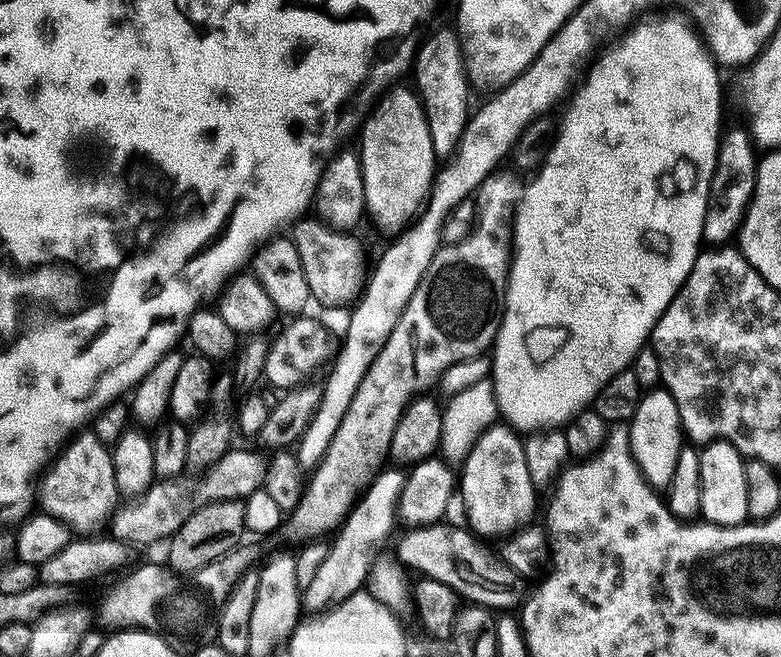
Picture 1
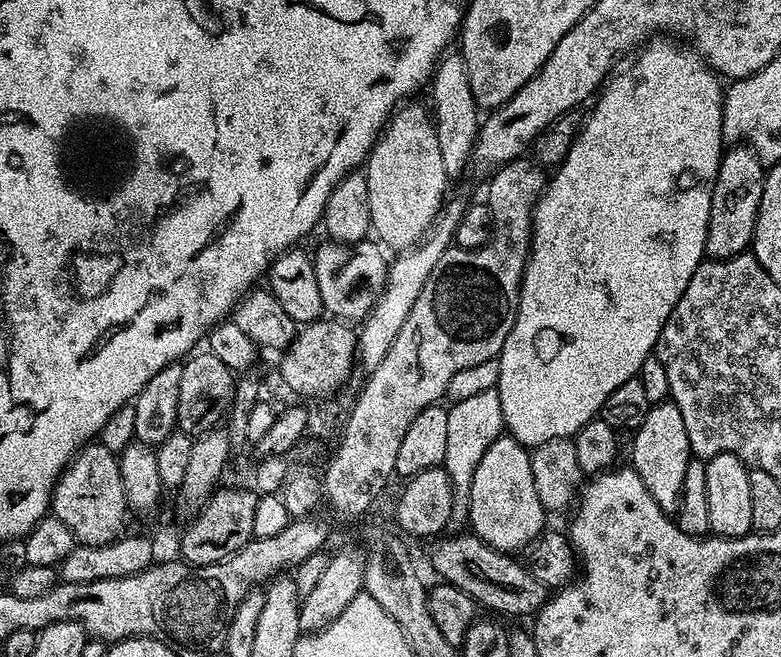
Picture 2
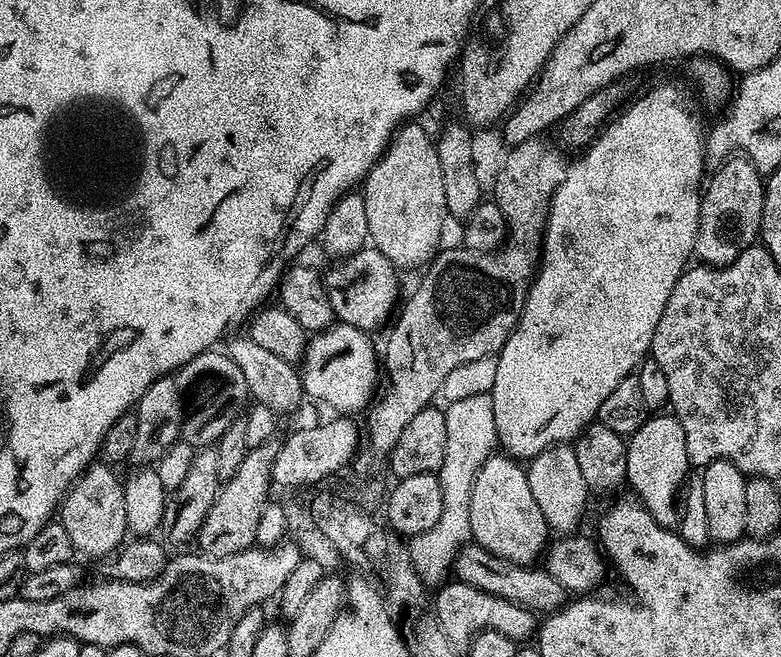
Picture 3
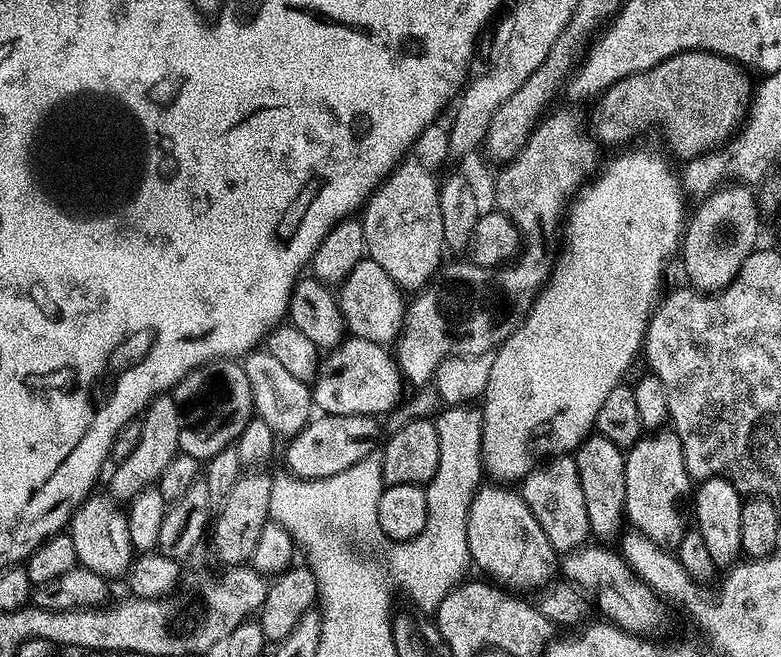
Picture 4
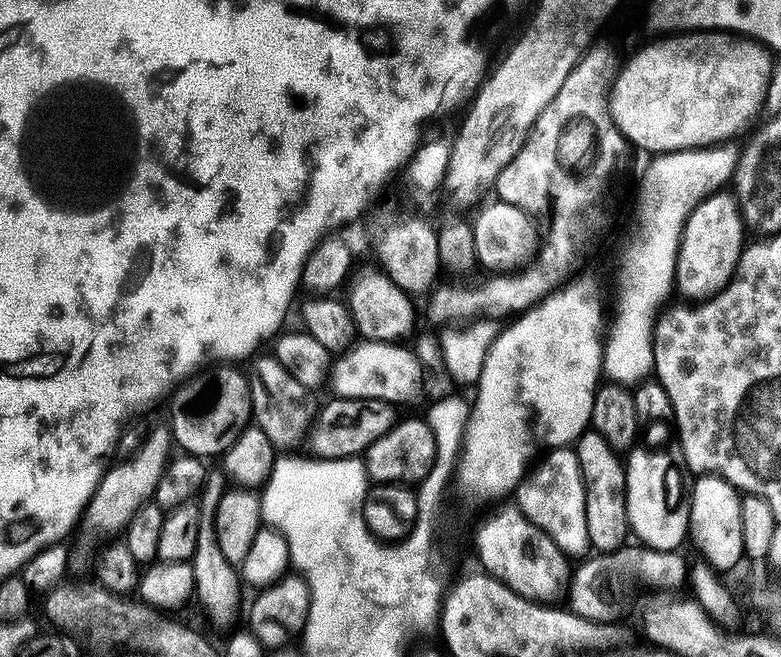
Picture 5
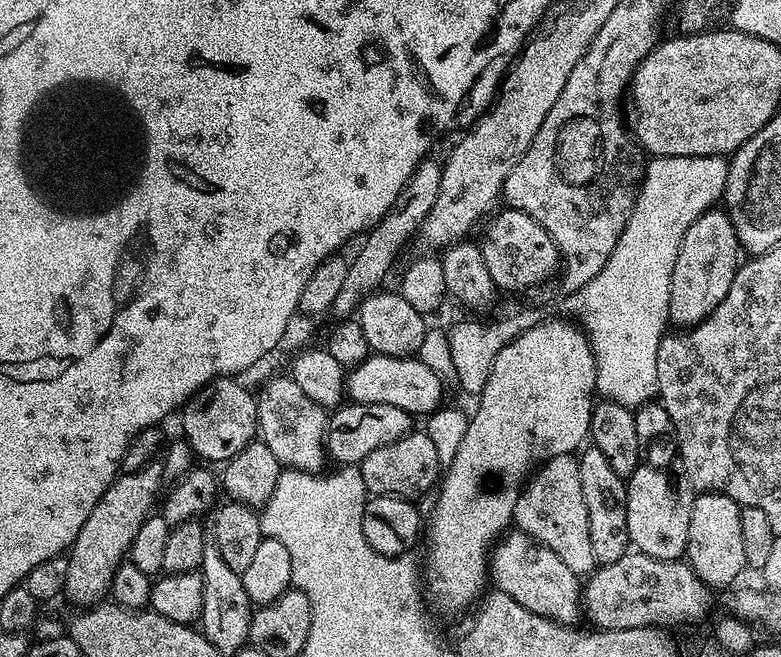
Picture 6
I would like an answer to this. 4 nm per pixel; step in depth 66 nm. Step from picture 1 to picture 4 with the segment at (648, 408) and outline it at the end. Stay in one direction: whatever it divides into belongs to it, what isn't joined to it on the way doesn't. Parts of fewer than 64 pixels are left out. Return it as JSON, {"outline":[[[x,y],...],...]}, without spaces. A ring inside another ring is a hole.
{"outline":[[[674,430],[660,432],[657,436],[645,435],[634,447],[627,449],[626,466],[626,506],[627,519],[644,536],[664,546],[672,540],[679,541],[686,531],[684,516],[680,513],[680,503],[689,499],[690,477],[682,454],[682,442]]]}

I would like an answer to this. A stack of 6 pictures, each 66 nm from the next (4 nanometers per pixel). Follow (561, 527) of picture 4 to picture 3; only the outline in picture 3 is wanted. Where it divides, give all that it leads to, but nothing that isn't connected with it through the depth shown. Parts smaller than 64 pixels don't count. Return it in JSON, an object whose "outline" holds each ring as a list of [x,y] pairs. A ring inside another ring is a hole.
{"outline":[[[561,442],[550,448],[543,448],[537,456],[531,457],[526,471],[534,500],[538,502],[538,508],[542,510],[549,529],[556,534],[575,533],[584,516],[584,507],[590,499],[586,478],[582,476],[582,469],[578,466],[575,447],[571,443]]]}

